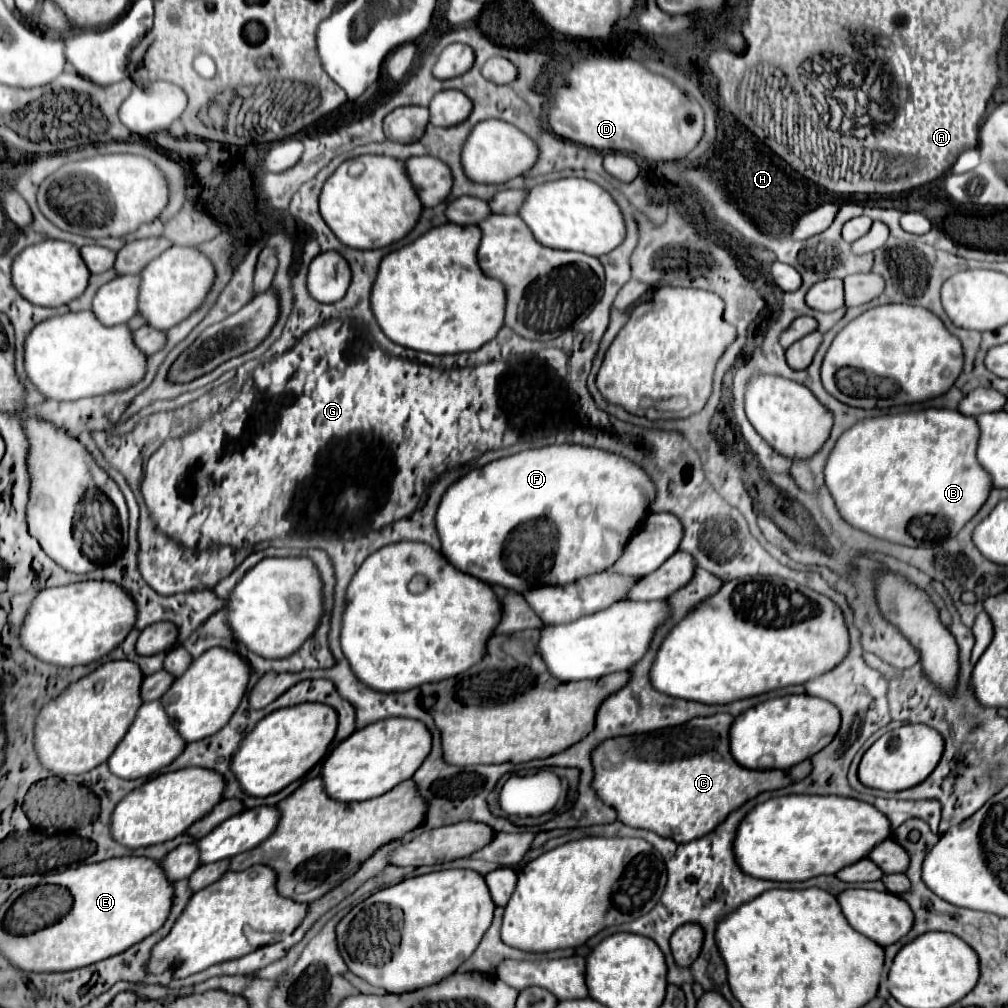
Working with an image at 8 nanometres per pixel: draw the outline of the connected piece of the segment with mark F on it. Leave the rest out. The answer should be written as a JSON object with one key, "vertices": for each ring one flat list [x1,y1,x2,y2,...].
{"vertices":[[555,444,523,450,519,454,493,460,479,470,471,470,447,488,437,508,435,522,437,534,441,538,441,554,457,570,469,570,471,576,487,584,499,584,519,592,519,580,515,580,511,572,503,572,503,564,499,564,503,540,507,540,507,532,511,532,515,524,523,524,523,520,539,520,539,516,543,514,551,516,551,524,559,528,559,556,555,556,555,572,551,572,551,584,569,584,579,580,581,576,597,574,603,568,615,564,615,560,623,554,623,548,631,538,631,532,635,532,635,526,639,526,643,514,649,512,649,504,653,502,653,498,653,482,639,466,635,466,627,458,599,448]]}

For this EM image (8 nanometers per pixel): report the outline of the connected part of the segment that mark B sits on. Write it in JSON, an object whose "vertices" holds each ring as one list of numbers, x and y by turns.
{"vertices":[[909,410,865,418,839,436,825,464,825,486,845,522,875,538,903,546,939,546,955,536,991,492,991,476,975,458,979,426,957,410]]}

